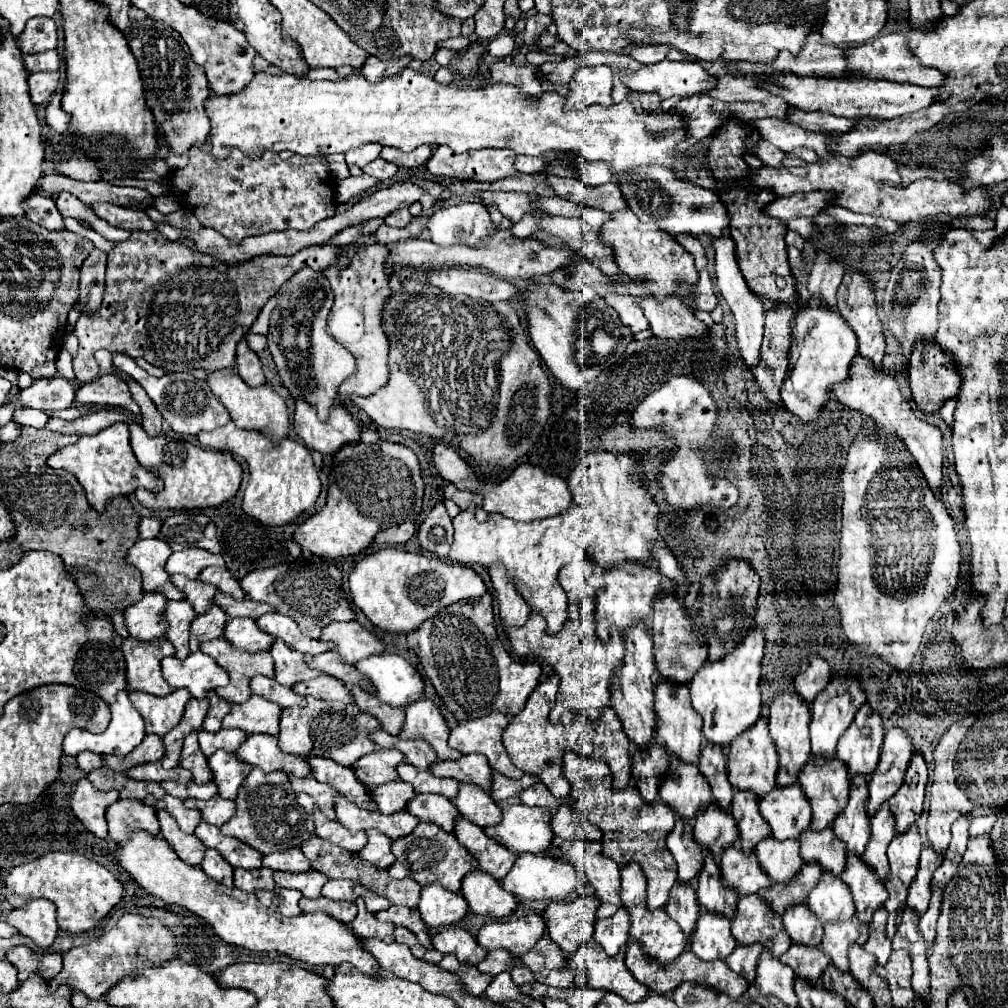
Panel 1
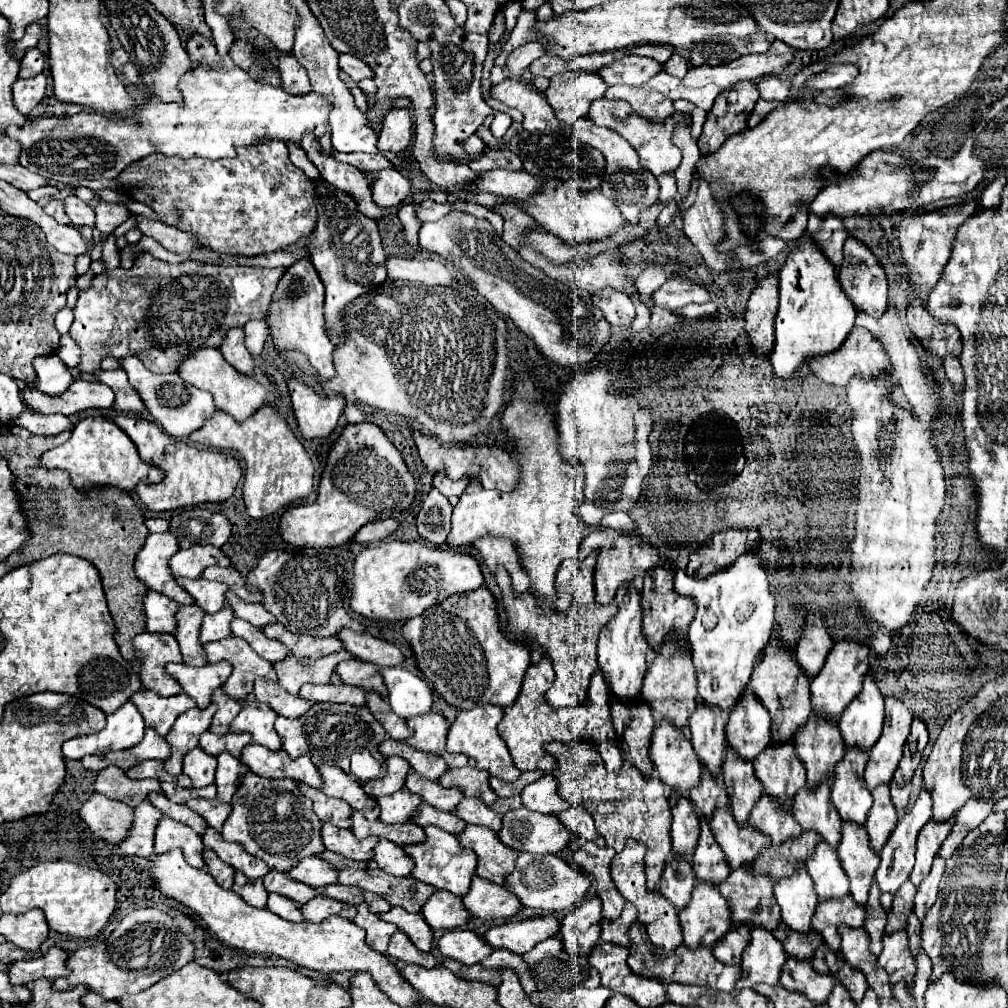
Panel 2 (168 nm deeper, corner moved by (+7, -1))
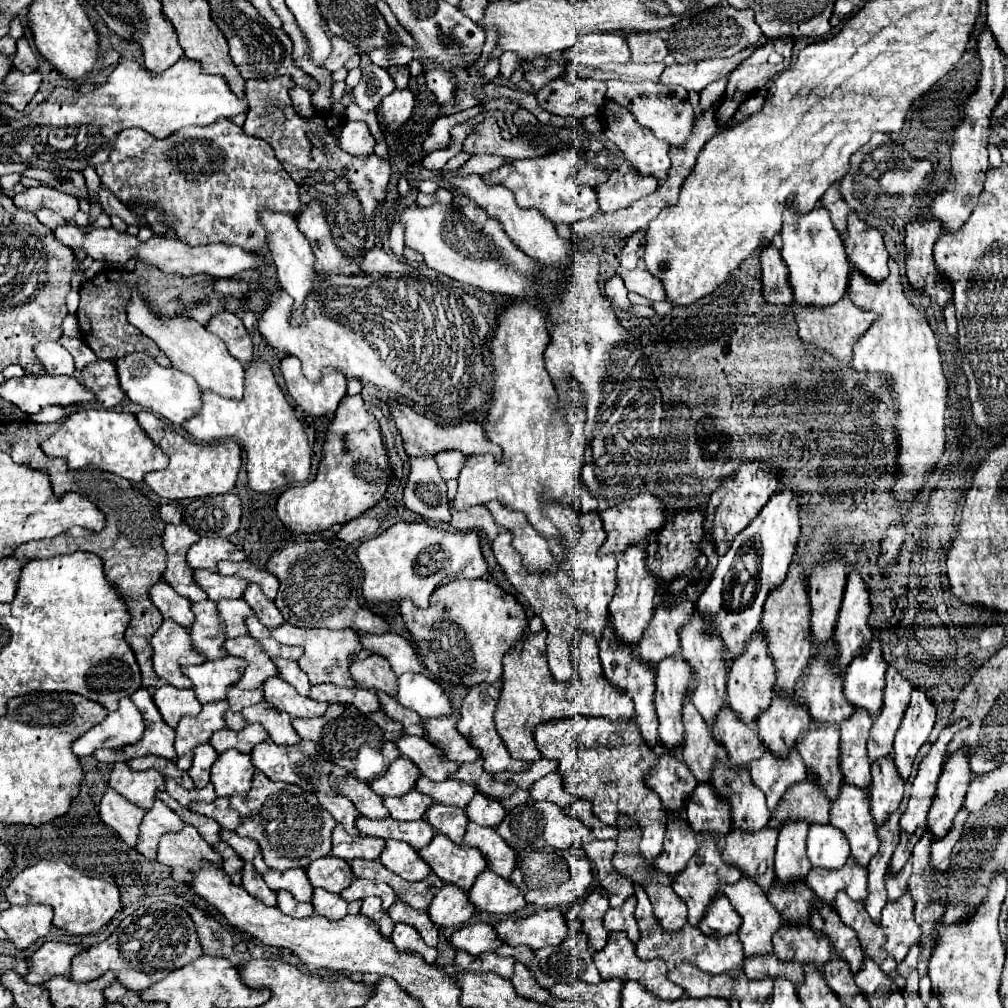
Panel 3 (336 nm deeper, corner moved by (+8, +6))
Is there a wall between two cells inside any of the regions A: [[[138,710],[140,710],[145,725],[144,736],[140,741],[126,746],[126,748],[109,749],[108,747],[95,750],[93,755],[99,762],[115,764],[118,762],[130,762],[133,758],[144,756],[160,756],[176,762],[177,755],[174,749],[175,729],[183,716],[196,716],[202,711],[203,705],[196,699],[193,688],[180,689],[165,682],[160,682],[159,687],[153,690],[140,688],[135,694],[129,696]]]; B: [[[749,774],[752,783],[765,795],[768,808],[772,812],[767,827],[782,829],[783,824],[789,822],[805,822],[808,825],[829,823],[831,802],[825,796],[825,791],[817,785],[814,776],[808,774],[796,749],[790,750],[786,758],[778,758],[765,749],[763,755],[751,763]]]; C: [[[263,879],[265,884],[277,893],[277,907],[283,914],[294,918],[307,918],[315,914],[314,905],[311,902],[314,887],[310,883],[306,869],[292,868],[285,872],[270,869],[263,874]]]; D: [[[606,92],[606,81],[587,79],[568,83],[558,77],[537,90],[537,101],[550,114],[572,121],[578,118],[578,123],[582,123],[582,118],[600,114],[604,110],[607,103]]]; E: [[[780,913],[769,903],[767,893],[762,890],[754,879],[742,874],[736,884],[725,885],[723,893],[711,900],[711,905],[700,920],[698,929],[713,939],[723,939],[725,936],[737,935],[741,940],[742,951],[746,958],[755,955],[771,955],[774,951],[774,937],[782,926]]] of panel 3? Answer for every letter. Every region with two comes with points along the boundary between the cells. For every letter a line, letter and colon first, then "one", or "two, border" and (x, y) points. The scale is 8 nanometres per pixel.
A: two, border (152, 690), (151, 697), (159, 714), (174, 729)
B: two, border (808, 774), (786, 792), (776, 809), (772, 812)
C: two, border (277, 893), (281, 889), (288, 890), (296, 900), (310, 902)
D: one
E: two, border (722, 894), (739, 915), (740, 925), (737, 929), (737, 934)

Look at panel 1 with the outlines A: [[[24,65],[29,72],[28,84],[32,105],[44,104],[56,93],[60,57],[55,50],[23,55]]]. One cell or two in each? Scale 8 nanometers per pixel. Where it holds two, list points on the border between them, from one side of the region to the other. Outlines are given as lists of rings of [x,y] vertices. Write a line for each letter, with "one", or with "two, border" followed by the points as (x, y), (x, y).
A: two, border (58, 72), (36, 71), (29, 73)

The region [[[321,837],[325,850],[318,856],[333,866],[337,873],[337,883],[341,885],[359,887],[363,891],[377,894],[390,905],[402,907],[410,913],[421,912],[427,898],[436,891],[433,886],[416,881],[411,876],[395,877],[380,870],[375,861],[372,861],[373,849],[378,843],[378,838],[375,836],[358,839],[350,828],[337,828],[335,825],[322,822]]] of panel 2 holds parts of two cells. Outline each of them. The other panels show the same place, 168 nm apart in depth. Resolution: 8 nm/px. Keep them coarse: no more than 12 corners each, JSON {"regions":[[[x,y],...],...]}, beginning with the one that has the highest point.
{"regions":[[[322,822],[326,849],[355,861],[372,860],[375,836]],[[325,850],[337,883],[419,913],[435,888]]]}

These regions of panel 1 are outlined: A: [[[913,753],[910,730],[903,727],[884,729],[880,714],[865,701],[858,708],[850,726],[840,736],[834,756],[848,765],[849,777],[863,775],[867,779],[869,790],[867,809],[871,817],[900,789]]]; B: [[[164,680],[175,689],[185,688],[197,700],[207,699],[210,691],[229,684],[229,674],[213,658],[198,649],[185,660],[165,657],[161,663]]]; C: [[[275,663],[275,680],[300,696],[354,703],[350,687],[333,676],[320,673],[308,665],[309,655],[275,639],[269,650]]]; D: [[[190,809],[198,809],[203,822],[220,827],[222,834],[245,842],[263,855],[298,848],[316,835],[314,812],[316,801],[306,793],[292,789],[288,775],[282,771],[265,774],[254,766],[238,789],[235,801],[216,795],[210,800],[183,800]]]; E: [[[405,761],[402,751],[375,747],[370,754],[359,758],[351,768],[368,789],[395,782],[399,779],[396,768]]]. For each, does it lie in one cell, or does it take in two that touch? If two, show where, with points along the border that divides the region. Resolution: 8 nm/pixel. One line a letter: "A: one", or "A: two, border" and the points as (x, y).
A: two, border (885, 729), (879, 758), (869, 781)
B: one
C: two, border (321, 674), (300, 681), (291, 689)
D: two, border (235, 801), (234, 813), (220, 827)
E: one

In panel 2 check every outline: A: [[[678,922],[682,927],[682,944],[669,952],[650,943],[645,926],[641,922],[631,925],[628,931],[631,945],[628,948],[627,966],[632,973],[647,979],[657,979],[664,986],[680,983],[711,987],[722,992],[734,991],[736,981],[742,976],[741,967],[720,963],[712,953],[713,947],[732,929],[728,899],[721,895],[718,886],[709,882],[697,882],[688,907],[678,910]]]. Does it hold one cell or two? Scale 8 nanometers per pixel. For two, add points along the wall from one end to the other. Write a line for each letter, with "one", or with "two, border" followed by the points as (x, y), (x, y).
A: two, border (682, 944), (689, 948), (704, 946), (711, 950)

